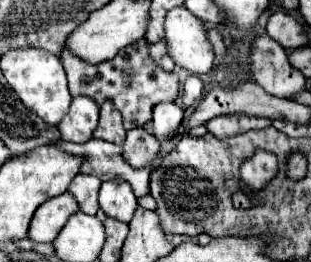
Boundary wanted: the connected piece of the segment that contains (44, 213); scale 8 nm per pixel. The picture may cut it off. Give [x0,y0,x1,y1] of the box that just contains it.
[28,193,78,243]

